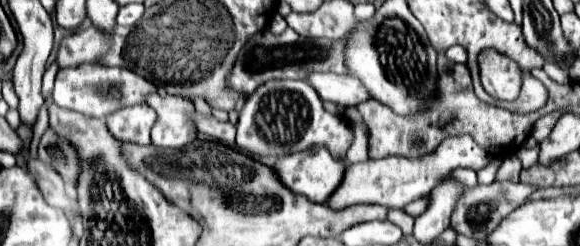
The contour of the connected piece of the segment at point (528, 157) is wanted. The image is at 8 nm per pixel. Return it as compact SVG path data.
M535 147L535 149L529 149L529 151L525 151L525 149L519 149L515 155L519 157L519 161L521 161L523 169L527 169L527 167L531 167L531 165L535 165L535 163L537 163L539 149L537 149L537 147Z

